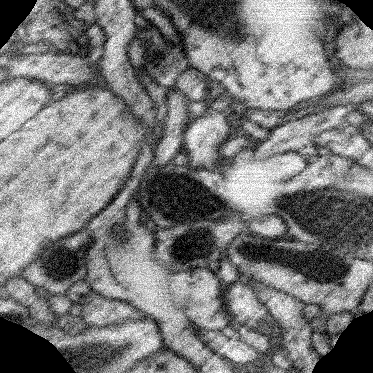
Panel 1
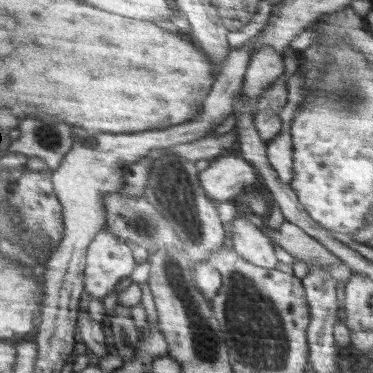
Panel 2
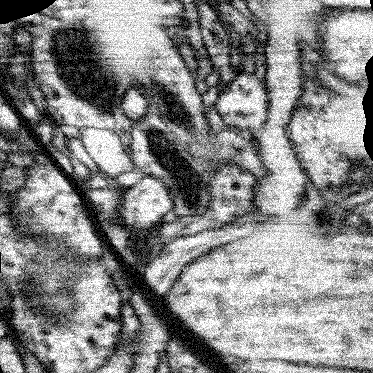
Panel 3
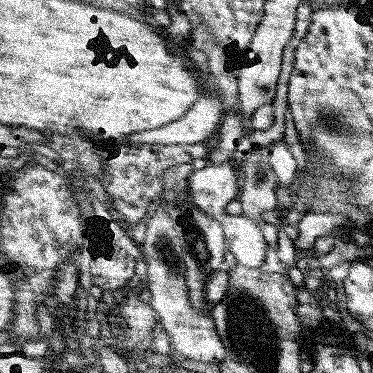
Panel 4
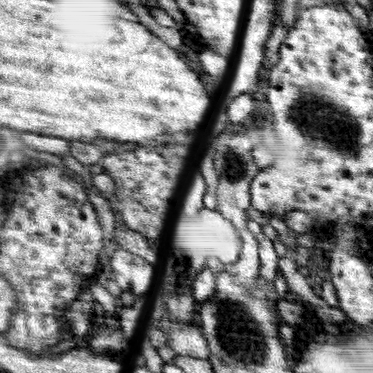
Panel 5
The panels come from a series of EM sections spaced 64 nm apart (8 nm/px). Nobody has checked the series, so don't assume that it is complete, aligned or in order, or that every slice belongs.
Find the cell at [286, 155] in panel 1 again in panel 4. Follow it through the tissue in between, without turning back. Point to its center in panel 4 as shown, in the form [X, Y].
[246, 240]

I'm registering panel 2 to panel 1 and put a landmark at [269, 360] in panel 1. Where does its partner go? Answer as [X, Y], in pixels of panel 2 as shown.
[99, 358]

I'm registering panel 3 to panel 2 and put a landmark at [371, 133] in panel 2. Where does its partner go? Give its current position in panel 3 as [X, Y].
[24, 262]

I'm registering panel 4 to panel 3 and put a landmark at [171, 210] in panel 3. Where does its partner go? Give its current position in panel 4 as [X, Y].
[197, 170]

